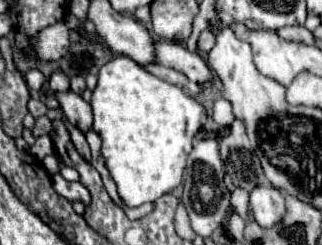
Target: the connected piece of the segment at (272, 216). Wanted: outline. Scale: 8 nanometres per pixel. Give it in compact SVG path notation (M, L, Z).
M259 186L251 194L251 210L253 218L263 228L273 228L275 224L283 222L285 216L285 196L279 194L273 186Z

